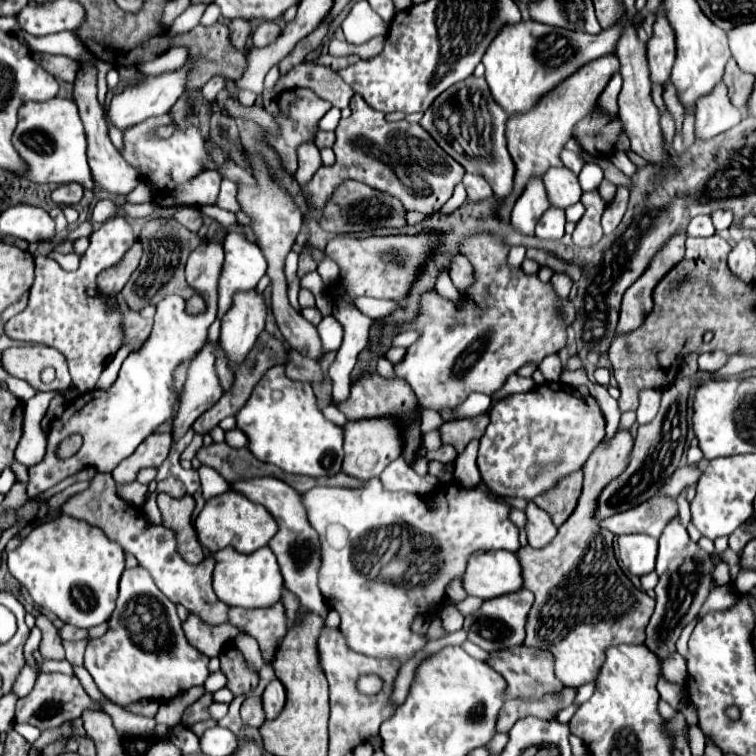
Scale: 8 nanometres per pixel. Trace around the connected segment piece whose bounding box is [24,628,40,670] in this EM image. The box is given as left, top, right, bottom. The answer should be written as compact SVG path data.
M32 628L32 634L30 634L30 638L28 638L26 646L24 646L24 656L27 664L40 670L39 664L32 658L32 652L34 652L38 646L40 646L40 630L38 630L38 628Z

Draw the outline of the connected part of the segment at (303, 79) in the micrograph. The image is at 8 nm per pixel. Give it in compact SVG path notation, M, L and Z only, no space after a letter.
M298 64L294 70L278 78L274 90L284 92L296 86L314 90L320 98L326 98L336 108L346 108L354 96L354 90L334 70L316 64Z

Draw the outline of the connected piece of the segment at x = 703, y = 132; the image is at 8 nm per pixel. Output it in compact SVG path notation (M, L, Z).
M718 82L714 90L696 102L696 138L708 140L720 132L726 132L740 124L742 112L728 100L724 82Z

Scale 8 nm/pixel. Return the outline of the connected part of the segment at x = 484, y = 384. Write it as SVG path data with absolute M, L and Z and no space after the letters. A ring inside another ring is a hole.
M472 234L460 244L460 254L466 256L474 268L474 284L460 292L460 302L456 304L448 298L442 298L436 290L428 290L420 298L416 318L398 324L396 334L414 330L418 332L418 340L406 348L406 356L394 366L394 373L410 384L422 408L456 408L472 392L490 396L500 390L508 376L524 364L540 364L544 356L556 354L566 346L566 328L576 318L572 300L560 298L552 282L542 282L538 274L526 274L522 268L510 266L508 252L510 246L496 234Z

